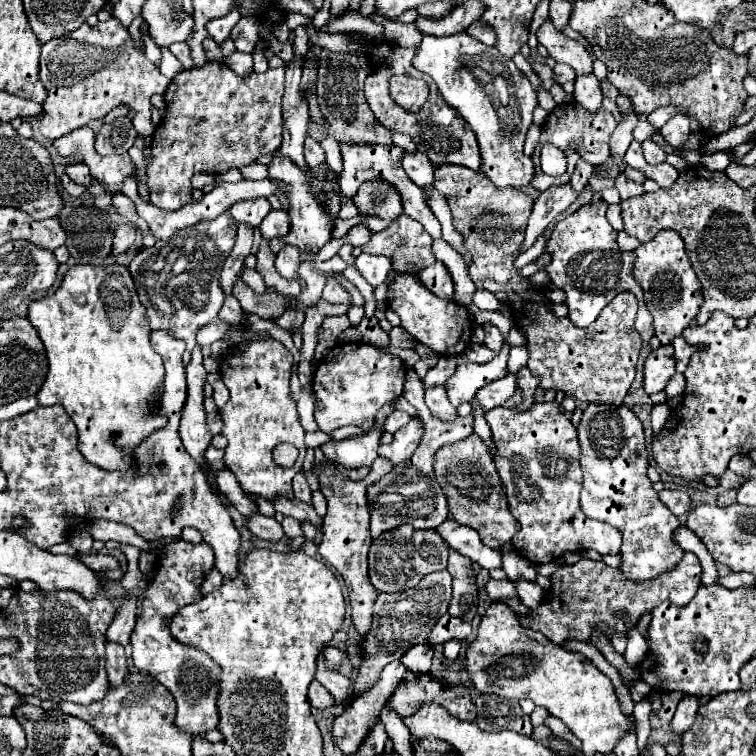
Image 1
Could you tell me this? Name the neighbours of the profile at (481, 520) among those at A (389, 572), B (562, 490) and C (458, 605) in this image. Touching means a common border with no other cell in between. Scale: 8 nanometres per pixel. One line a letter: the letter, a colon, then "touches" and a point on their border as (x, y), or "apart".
A: apart
B: touches (506, 497)
C: apart

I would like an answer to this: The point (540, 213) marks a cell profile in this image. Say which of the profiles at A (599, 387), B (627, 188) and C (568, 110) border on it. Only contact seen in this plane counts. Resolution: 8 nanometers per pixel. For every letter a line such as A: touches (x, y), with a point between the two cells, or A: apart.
A: touches (526, 225)
B: apart
C: touches (553, 186)

